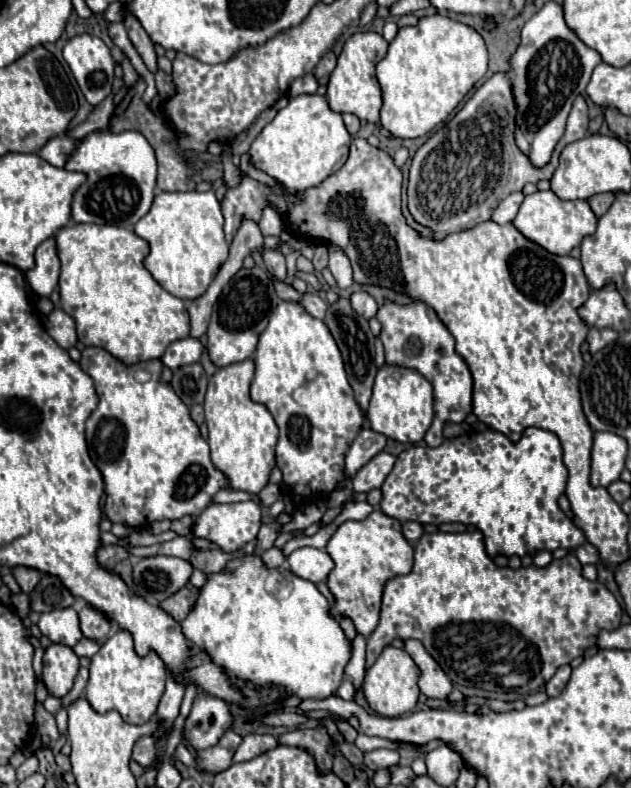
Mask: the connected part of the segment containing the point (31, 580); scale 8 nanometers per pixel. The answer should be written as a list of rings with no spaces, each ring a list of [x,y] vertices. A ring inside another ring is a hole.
[[[15,567],[15,569],[11,569],[11,573],[13,573],[15,581],[19,583],[19,587],[21,587],[21,591],[23,591],[25,595],[29,595],[29,593],[33,591],[33,587],[35,587],[35,585],[39,583],[39,579],[41,579],[41,573],[39,573],[39,571],[25,569],[25,567]]]

